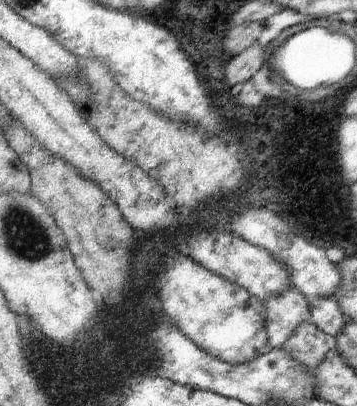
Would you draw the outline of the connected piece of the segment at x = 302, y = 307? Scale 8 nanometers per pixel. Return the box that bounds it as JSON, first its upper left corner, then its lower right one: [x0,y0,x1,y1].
[263,288,310,349]

